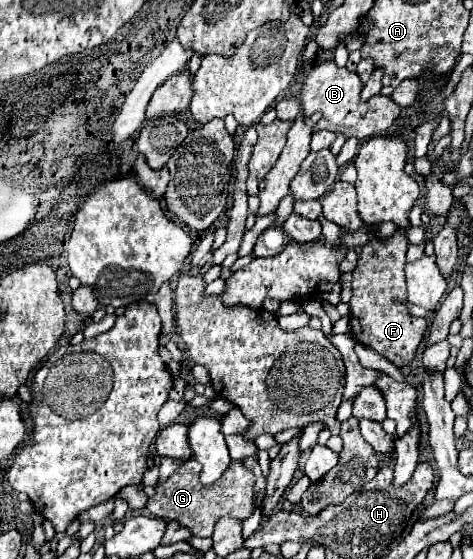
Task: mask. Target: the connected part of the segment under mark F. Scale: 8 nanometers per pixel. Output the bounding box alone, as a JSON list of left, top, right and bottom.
[351,232,427,366]

